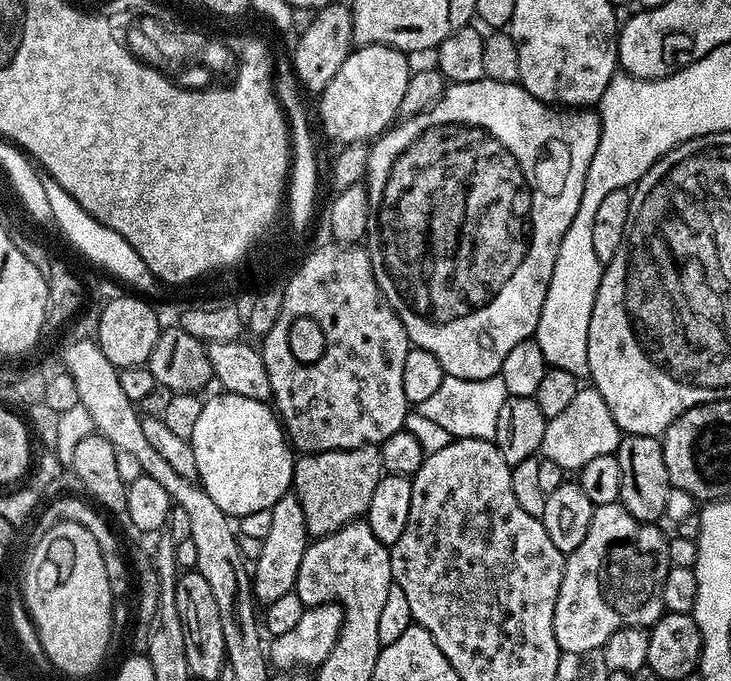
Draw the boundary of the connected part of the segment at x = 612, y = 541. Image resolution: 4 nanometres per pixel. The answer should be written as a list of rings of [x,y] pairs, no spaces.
[[[597,504],[592,509],[590,530],[582,538],[582,546],[567,553],[562,574],[562,586],[558,590],[558,602],[554,606],[554,626],[550,630],[551,639],[556,639],[560,652],[569,652],[583,657],[587,652],[603,649],[604,643],[616,630],[623,627],[651,629],[664,615],[662,602],[662,582],[666,582],[669,570],[669,537],[655,523],[635,520],[623,504]]]

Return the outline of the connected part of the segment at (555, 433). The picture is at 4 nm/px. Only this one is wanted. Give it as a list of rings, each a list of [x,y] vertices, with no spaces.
[[[591,386],[581,387],[574,394],[574,402],[562,410],[562,414],[551,417],[546,426],[546,434],[542,434],[542,446],[539,455],[550,462],[558,462],[566,470],[578,470],[590,462],[590,458],[611,456],[620,445],[622,433],[614,422],[614,414],[610,414],[610,406]]]

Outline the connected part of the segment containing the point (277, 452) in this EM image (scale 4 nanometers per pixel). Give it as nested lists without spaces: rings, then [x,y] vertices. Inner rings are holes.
[[[231,394],[219,395],[213,400],[204,400],[202,414],[194,426],[191,439],[199,483],[229,518],[267,512],[272,509],[274,502],[278,502],[278,498],[289,495],[292,487],[293,449],[275,411],[265,401]]]

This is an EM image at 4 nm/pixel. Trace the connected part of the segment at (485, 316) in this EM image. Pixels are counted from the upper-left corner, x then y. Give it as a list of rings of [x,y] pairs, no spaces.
[[[485,79],[483,82],[475,80],[469,84],[449,83],[436,103],[430,105],[424,112],[418,113],[416,116],[409,116],[393,123],[388,131],[383,133],[371,145],[366,173],[366,187],[368,190],[366,247],[368,249],[368,257],[372,260],[374,278],[380,288],[380,292],[384,296],[384,301],[398,314],[398,318],[408,335],[409,345],[422,350],[430,350],[430,354],[434,354],[434,358],[438,358],[445,376],[470,380],[484,380],[495,376],[499,373],[506,354],[510,354],[510,350],[514,350],[514,346],[518,346],[518,342],[531,340],[535,337],[536,327],[542,314],[542,302],[546,302],[546,290],[550,286],[552,275],[554,274],[554,262],[558,258],[558,246],[562,246],[562,238],[566,234],[566,230],[570,230],[570,222],[574,222],[574,214],[578,214],[578,202],[582,202],[582,186],[586,186],[586,174],[590,170],[590,162],[594,158],[594,150],[598,150],[599,137],[600,117],[595,111],[561,110],[559,107],[543,104],[538,98],[534,98],[524,88],[521,88],[519,83],[507,84],[506,82],[493,82],[493,80]]]

